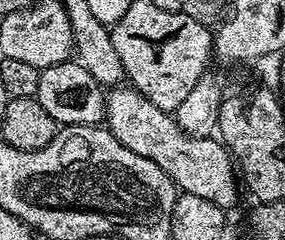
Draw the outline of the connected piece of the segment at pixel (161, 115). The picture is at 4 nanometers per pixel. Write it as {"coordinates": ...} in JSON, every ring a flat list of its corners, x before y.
{"coordinates":[[115,87,106,94,105,97,107,103,107,112,105,114,106,128,111,130,111,134,120,141,124,147,129,147,129,151,134,151,137,155,145,155,149,159,153,159,153,163,157,163,157,167,161,167,161,171,165,171,165,175,169,175,171,180,175,182,176,190,188,193,189,195,197,195,197,199,209,199,209,203,213,203,217,207,221,207,224,211,231,211,231,208,239,201,239,185,241,189,241,181,237,176,237,166,232,158,232,155,227,146,223,144,222,140,216,139,214,136,207,138,193,138,185,131,179,129,178,123,175,121,174,116,168,110,157,107,157,103,153,103,149,98,140,93,138,89,134,87]]}

